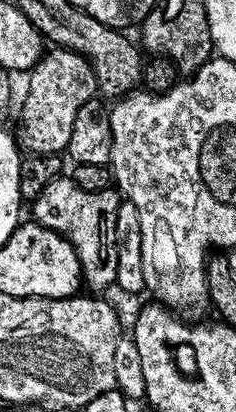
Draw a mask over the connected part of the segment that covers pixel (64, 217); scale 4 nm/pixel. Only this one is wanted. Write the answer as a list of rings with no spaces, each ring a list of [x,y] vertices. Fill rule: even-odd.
[[[61,174],[51,180],[30,204],[31,219],[35,223],[54,230],[60,236],[65,236],[74,246],[80,263],[83,287],[96,294],[104,294],[108,287],[111,289],[116,283],[120,245],[113,225],[109,217],[108,220],[104,217],[104,212],[115,214],[121,199],[121,193],[115,187],[109,186],[100,192],[82,190],[71,178]]]

